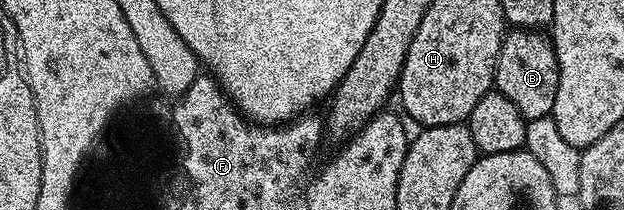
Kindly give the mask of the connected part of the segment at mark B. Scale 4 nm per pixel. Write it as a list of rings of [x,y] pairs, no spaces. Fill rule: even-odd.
[[[511,28],[502,38],[493,88],[503,93],[527,122],[551,116],[558,90],[558,56],[553,40],[536,29]]]

